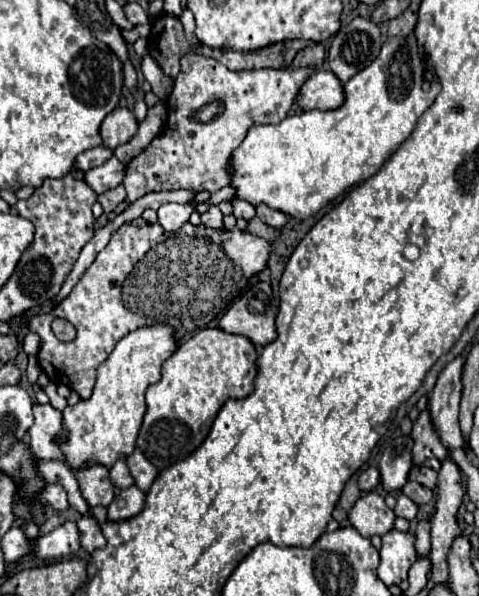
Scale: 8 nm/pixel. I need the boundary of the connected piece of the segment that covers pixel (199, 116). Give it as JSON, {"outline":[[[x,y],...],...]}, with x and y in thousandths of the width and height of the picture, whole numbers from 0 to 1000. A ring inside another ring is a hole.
{"outline":[[[382,91],[378,94],[378,121],[365,131],[361,154],[353,161],[353,198],[340,221],[286,262],[265,275],[257,312],[265,315],[265,339],[282,339],[286,332],[332,322],[332,319],[461,319],[478,309],[486,292],[486,255],[503,245],[516,228],[524,208],[582,208],[599,198],[599,188],[612,178],[612,168],[633,144],[633,138],[658,121],[658,111],[637,114],[591,114],[591,117],[503,117],[482,121],[453,101],[420,91]]]}

